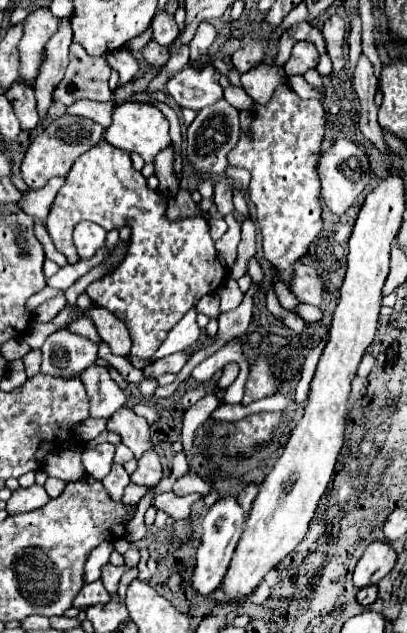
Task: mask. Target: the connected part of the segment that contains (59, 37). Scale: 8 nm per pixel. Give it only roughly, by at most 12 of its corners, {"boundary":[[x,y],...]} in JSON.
{"boundary":[[59,19],[45,45],[35,81],[39,123],[47,119],[51,93],[63,79],[73,39],[71,21]]}

